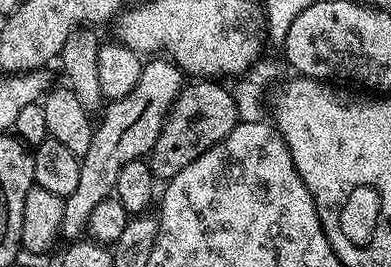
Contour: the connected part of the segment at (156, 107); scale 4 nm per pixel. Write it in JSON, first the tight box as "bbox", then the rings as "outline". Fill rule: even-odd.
{"bbox":[61,57,185,241],"outline":[[[151,57],[144,62],[141,77],[137,77],[137,85],[133,85],[133,93],[112,99],[102,108],[103,120],[100,123],[98,120],[93,141],[89,141],[89,153],[85,153],[79,161],[81,173],[77,186],[63,200],[65,217],[61,221],[61,236],[64,240],[74,241],[86,232],[93,209],[101,201],[114,196],[117,177],[124,165],[150,156],[167,114],[184,86],[185,76],[177,64],[166,57]]]}

